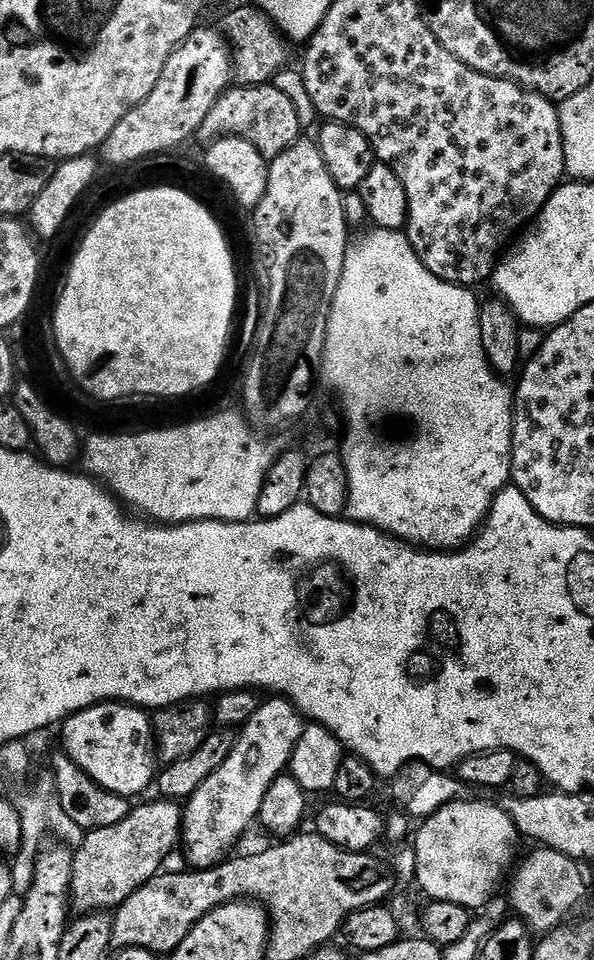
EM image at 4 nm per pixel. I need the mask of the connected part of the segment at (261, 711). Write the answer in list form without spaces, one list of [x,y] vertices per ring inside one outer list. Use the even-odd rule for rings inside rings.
[[[283,698],[265,699],[242,725],[240,737],[235,737],[224,765],[214,770],[214,774],[210,774],[210,778],[206,778],[206,782],[202,782],[193,795],[196,804],[200,804],[200,800],[204,800],[204,804],[196,808],[196,816],[192,816],[192,820],[183,820],[183,824],[192,824],[192,828],[196,828],[196,824],[200,824],[200,828],[204,828],[204,824],[224,824],[224,832],[219,838],[213,838],[208,832],[183,834],[183,843],[188,843],[188,856],[196,863],[193,865],[197,869],[221,863],[227,843],[238,839],[252,823],[257,823],[264,796],[278,777],[289,771],[294,746],[298,746],[298,738],[302,738],[305,727],[306,721],[300,711],[291,700]],[[208,796],[212,796],[212,800],[208,800]],[[228,808],[232,808],[232,820],[228,820]]]

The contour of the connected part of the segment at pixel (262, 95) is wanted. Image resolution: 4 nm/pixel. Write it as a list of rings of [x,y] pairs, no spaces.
[[[265,82],[253,84],[251,86],[232,86],[228,91],[223,92],[218,98],[216,105],[206,114],[202,122],[198,136],[205,142],[213,142],[224,136],[240,136],[246,142],[252,143],[265,158],[271,158],[282,154],[290,146],[294,146],[296,141],[301,139],[300,132],[300,112],[296,109],[296,104],[280,88],[275,88],[275,83]]]

